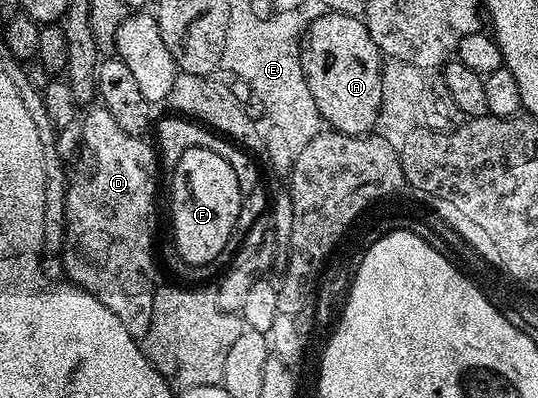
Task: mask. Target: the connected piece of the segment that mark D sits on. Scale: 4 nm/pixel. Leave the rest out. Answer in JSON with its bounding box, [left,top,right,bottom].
[59,103,159,339]

